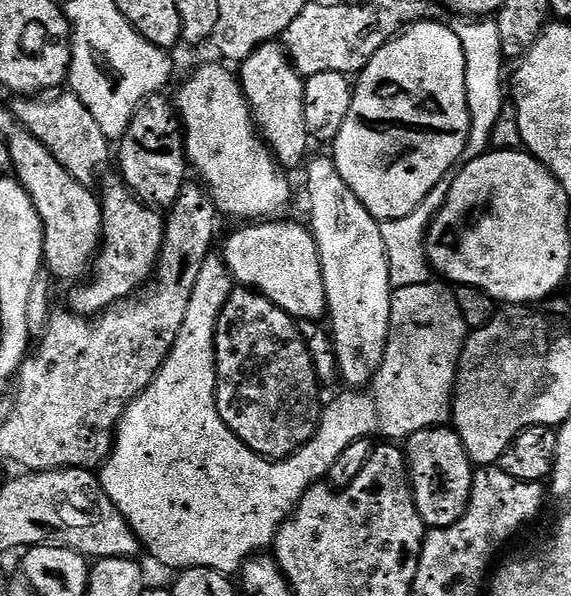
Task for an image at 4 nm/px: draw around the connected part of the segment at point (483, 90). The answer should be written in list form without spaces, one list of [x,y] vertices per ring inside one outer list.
[[[467,17],[462,22],[463,24],[458,24],[455,27],[455,32],[465,53],[465,93],[467,94],[471,125],[469,127],[469,141],[463,150],[463,159],[469,160],[486,155],[488,151],[492,150],[491,138],[494,137],[495,130],[498,129],[499,122],[503,119],[503,66],[505,66],[505,60],[501,49],[501,29],[494,18]]]

